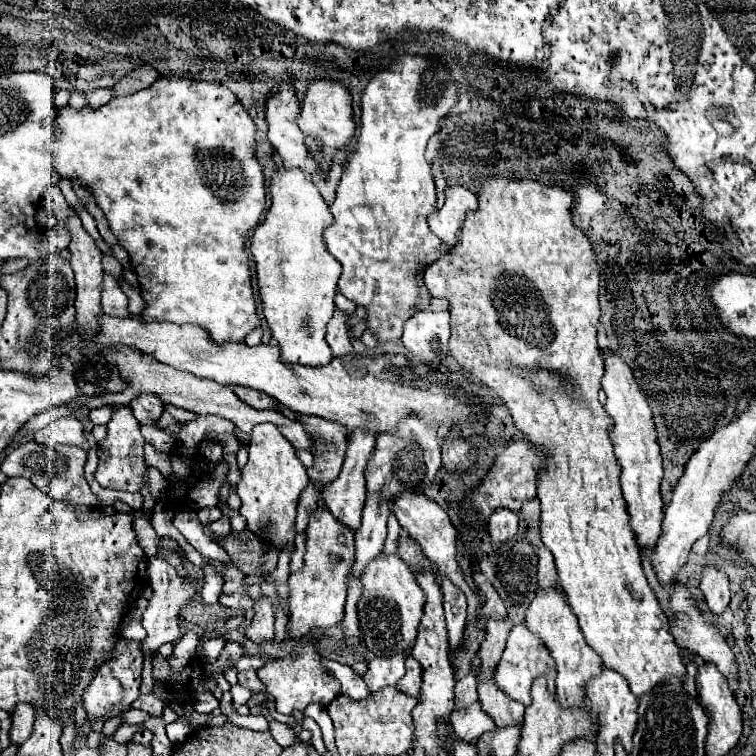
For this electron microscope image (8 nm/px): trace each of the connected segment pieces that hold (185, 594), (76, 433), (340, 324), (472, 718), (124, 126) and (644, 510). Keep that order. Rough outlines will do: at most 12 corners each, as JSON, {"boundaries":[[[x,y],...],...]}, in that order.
{"boundaries":[[[149,558],[153,598],[143,612],[141,652],[181,636],[179,610],[197,580],[181,578],[165,558]],[[59,418],[35,434],[45,446],[85,446],[83,424]],[[335,312],[327,324],[327,344],[335,358],[353,354],[347,314]],[[479,702],[453,710],[453,732],[477,744],[495,728]],[[229,88],[59,110],[43,152],[129,252],[141,322],[259,326],[267,206]],[[605,354],[611,444],[637,544],[661,534],[657,432],[633,370]]]}

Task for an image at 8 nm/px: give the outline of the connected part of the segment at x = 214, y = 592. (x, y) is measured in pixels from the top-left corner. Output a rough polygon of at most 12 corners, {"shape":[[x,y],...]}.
{"shape":[[211,562],[203,564],[205,602],[217,602],[223,578]]}

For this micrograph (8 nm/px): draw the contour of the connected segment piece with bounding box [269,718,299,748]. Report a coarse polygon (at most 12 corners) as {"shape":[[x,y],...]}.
{"shape":[[269,720],[269,730],[277,744],[287,748],[299,736],[287,724]]}

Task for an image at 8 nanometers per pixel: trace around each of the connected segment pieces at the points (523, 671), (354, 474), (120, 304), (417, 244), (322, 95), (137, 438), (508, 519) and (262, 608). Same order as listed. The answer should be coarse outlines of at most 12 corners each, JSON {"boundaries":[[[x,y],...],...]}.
{"boundaries":[[[525,624],[511,630],[495,672],[507,696],[531,704],[531,684],[547,676],[555,694],[555,664]],[[355,430],[339,478],[325,488],[329,512],[361,526],[365,478],[375,434]],[[105,274],[103,312],[129,316],[127,296],[117,280]],[[401,56],[363,128],[323,240],[339,292],[381,342],[443,256],[427,140],[457,86]],[[311,82],[299,128],[325,148],[347,148],[353,134],[349,92]],[[115,406],[97,446],[105,488],[143,490],[145,440],[129,406]],[[505,508],[493,512],[487,532],[493,552],[517,536],[517,514]],[[267,596],[255,602],[245,636],[255,644],[271,642],[273,606]]]}

